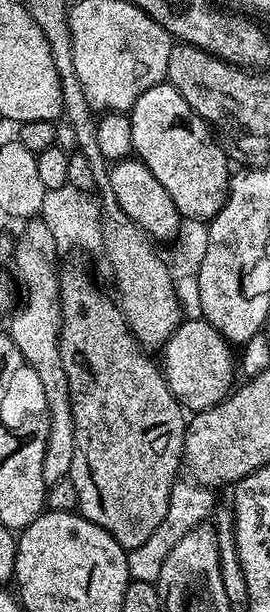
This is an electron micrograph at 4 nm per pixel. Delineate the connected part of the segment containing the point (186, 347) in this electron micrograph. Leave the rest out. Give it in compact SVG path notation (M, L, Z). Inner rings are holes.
M202 317L182 321L164 347L160 348L159 355L159 366L167 385L186 412L211 409L228 399L234 390L234 348Z

